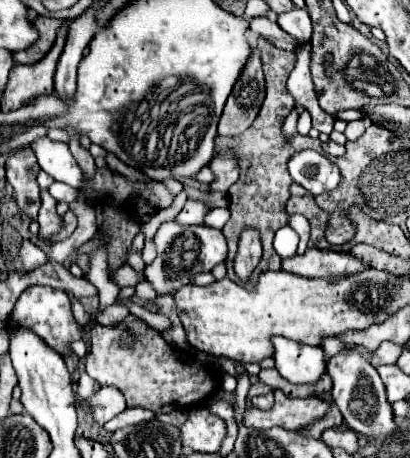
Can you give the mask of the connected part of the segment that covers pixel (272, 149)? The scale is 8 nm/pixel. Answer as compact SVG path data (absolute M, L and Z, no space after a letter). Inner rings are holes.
M258 39L258 49L260 49L260 55L262 55L262 65L264 65L264 75L266 75L266 99L262 103L262 109L258 113L258 119L252 123L252 127L248 131L244 131L242 135L238 135L238 139L220 139L220 137L216 137L216 151L228 149L228 147L234 147L236 149L238 163L240 163L240 171L242 171L238 183L228 189L232 219L222 229L222 233L228 239L226 267L227 276L230 280L238 284L242 283L233 271L233 261L234 257L236 257L240 233L244 229L248 229L248 227L254 227L256 231L260 231L263 255L251 275L249 285L254 285L260 273L264 273L268 269L274 269L274 271L282 269L282 257L276 255L276 251L272 247L272 241L274 241L274 233L280 227L288 224L288 213L285 207L288 199L290 199L290 193L288 193L290 175L288 175L288 169L286 169L286 161L298 151L298 147L310 147L310 137L296 135L292 139L284 139L284 135L282 135L284 111L292 111L292 107L294 107L292 95L286 91L286 79L288 79L290 71L294 69L296 55L290 53L290 51L284 51L284 49L274 47L266 39ZM262 207L266 207L266 211L262 211Z

